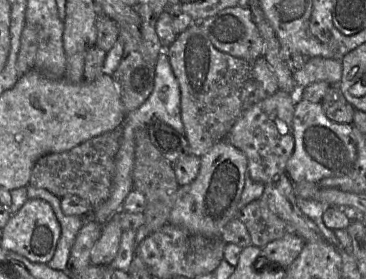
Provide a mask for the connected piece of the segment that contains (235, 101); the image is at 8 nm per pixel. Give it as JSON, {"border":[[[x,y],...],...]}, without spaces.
{"border":[[[196,21],[178,34],[165,52],[180,87],[181,119],[188,152],[198,157],[226,139],[243,112],[279,89],[277,78],[263,56],[243,59],[219,51]]]}

